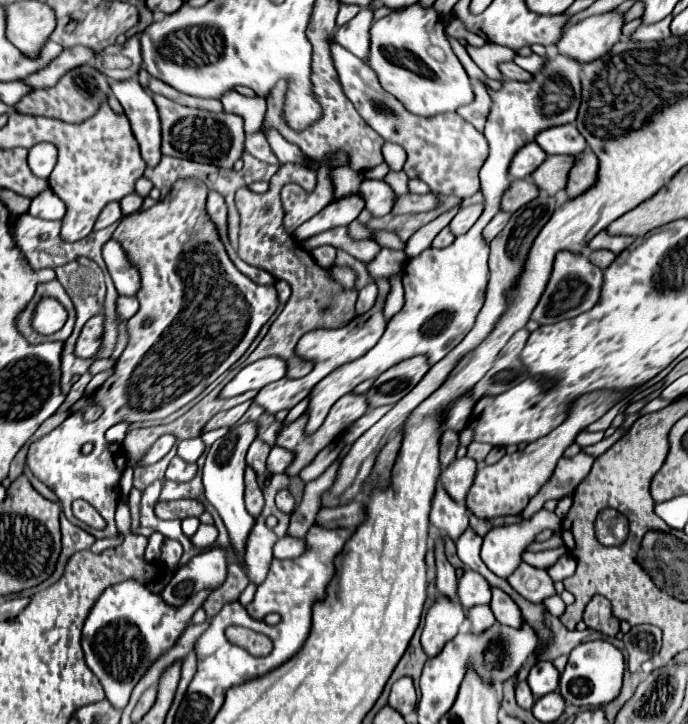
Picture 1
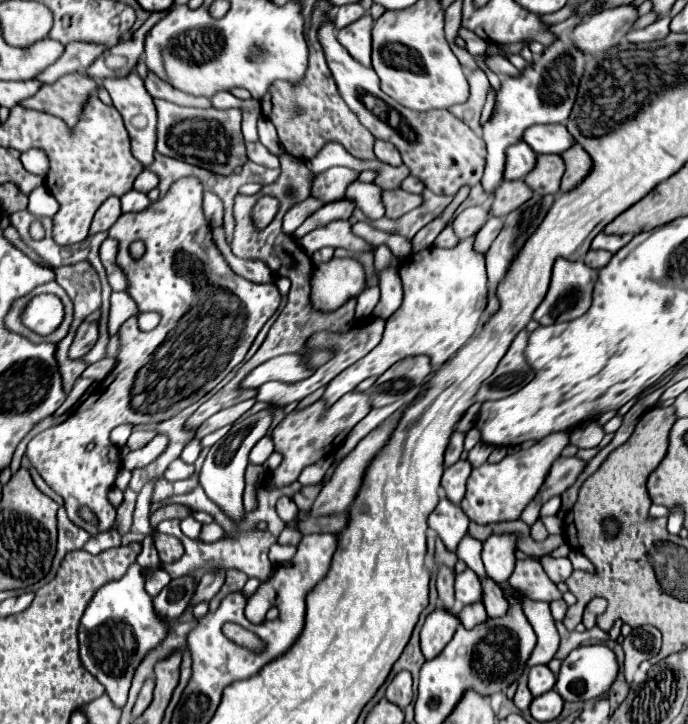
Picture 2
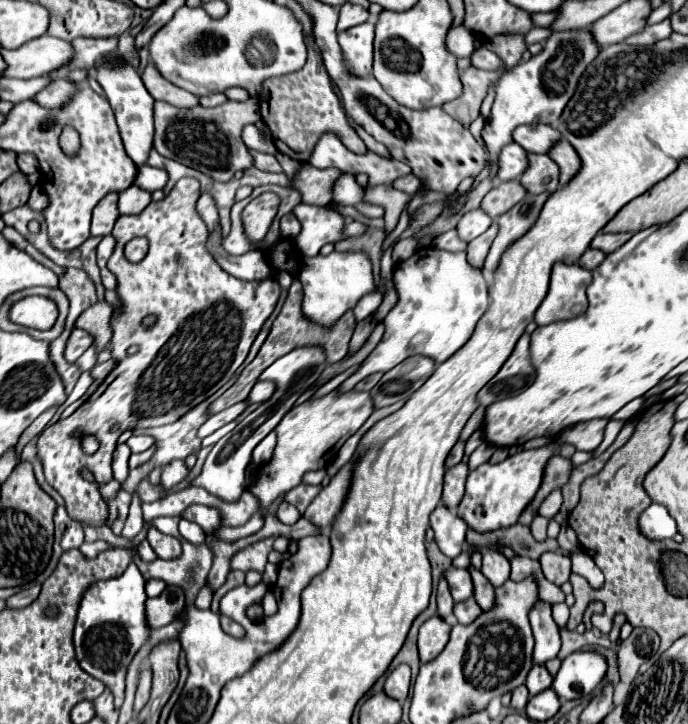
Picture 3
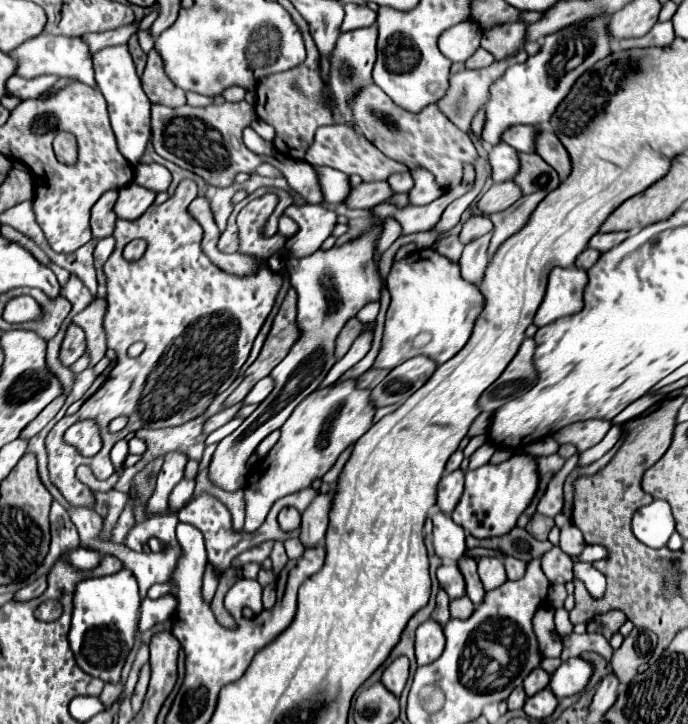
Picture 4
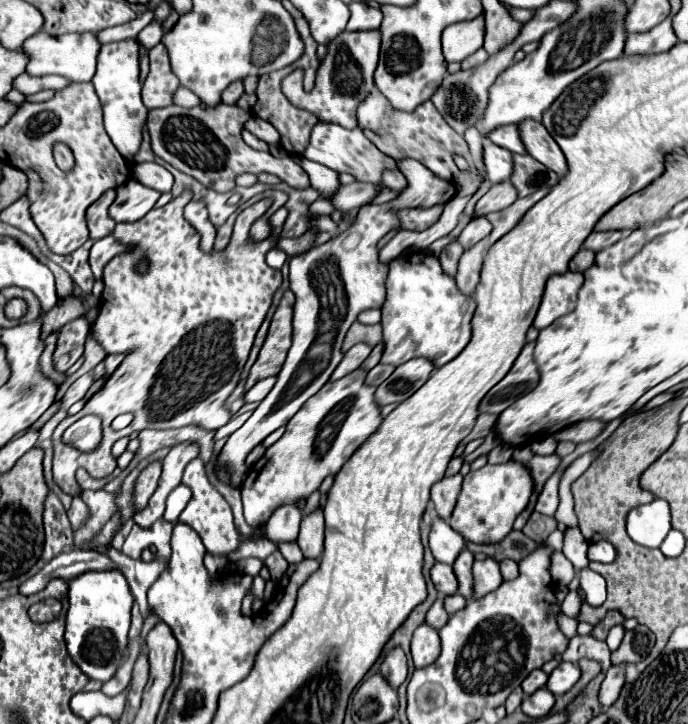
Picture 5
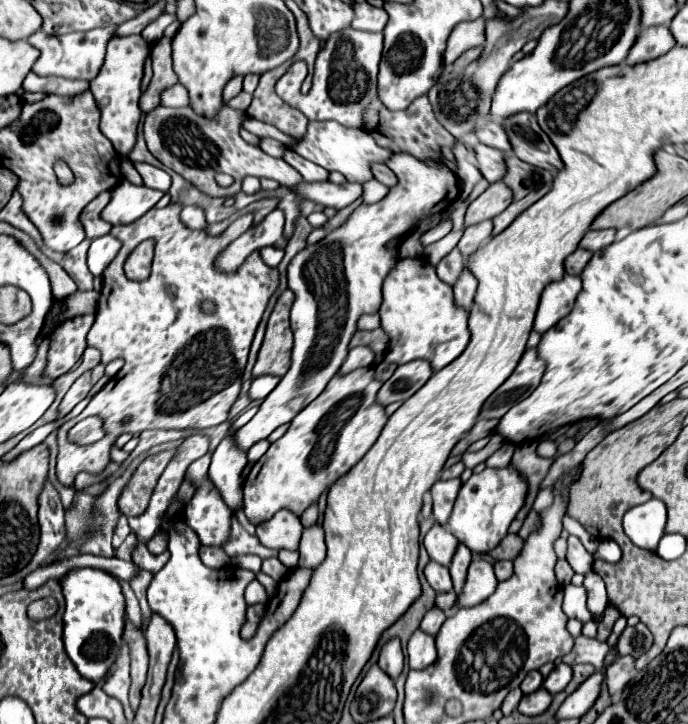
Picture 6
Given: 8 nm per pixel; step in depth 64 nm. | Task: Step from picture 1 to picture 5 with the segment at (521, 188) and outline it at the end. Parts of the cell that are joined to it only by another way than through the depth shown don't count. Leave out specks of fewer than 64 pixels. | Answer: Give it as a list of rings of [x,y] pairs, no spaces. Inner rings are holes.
[[[500,182],[494,184],[474,206],[474,218],[486,216],[490,212],[500,212],[504,208],[508,208],[512,202],[516,200],[516,188],[512,188],[512,184]]]

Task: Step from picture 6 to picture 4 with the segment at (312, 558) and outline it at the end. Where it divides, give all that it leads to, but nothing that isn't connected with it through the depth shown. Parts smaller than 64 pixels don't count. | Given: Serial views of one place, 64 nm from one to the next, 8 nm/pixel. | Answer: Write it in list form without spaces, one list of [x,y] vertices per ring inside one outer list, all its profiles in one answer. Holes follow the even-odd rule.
[[[332,492],[330,494],[318,494],[312,500],[312,504],[306,508],[306,512],[302,514],[300,542],[304,548],[314,548],[324,540],[330,504],[332,504]]]

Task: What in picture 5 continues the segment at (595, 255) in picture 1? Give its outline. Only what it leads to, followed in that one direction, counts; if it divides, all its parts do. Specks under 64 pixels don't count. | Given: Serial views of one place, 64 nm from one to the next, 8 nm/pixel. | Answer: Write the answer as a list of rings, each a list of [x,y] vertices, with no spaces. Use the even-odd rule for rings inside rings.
[[[582,248],[582,250],[580,250],[580,252],[570,260],[568,268],[570,268],[572,272],[584,272],[586,268],[592,266],[592,260],[594,260],[594,252]]]

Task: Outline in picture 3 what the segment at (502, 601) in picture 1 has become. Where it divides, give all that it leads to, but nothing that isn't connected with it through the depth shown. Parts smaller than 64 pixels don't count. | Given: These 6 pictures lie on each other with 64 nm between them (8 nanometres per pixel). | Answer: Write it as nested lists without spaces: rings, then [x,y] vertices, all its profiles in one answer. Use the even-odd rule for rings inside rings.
[[[468,566],[468,572],[470,572],[472,584],[474,584],[474,600],[478,602],[478,606],[482,610],[490,608],[494,604],[494,588],[492,588],[492,584],[488,584],[488,580],[484,580],[482,572],[476,570],[474,566]]]

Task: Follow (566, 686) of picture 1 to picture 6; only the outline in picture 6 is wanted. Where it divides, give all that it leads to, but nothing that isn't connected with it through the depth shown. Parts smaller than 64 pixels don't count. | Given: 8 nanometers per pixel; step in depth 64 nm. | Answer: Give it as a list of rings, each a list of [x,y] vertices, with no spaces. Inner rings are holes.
[[[558,664],[546,678],[544,678],[544,688],[550,692],[550,694],[556,694],[560,690],[566,688],[566,684],[570,682],[572,678],[572,668],[568,664]]]

